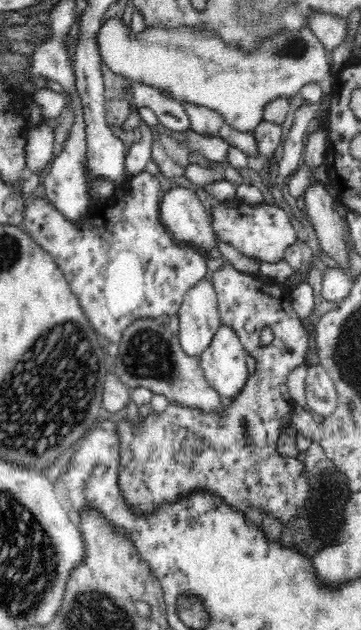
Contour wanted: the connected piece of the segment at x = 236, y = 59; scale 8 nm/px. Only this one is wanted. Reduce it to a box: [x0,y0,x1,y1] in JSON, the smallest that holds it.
[95,17,335,132]

